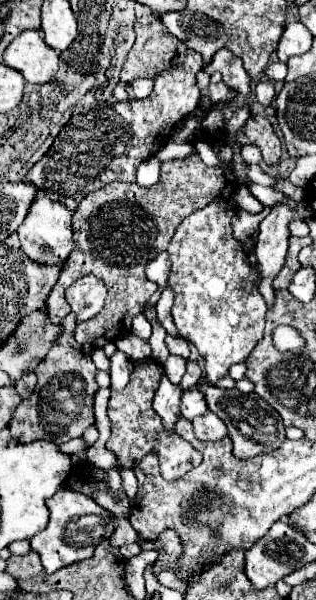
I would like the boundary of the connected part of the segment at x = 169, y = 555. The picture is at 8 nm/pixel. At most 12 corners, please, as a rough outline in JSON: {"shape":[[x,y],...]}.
{"shape":[[173,529],[163,531],[155,541],[161,543],[159,559],[153,565],[157,577],[169,565],[179,569],[183,553],[181,537]]}

